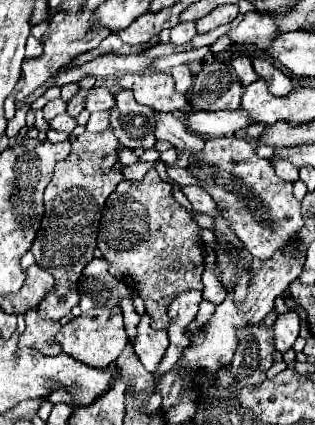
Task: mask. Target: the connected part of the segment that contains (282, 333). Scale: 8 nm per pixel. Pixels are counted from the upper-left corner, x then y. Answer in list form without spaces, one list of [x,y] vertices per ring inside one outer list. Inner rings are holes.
[[[295,309],[281,313],[275,321],[275,349],[285,353],[299,337],[299,315]]]

